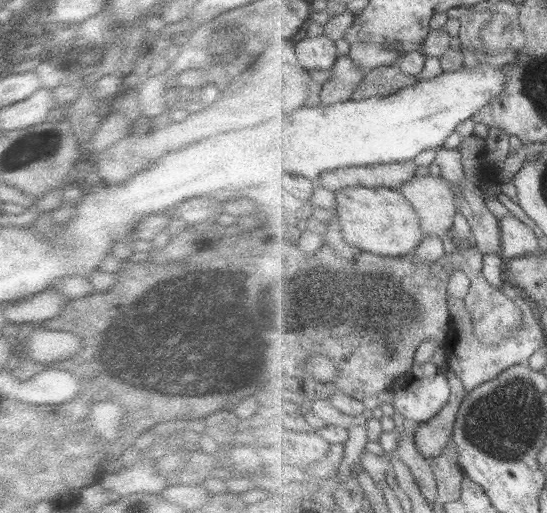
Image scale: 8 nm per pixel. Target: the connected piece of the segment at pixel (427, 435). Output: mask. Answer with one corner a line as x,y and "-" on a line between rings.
448,358
443,371
445,371
445,377
454,380
454,396
452,400
445,401
442,411
432,420
419,423
416,438
414,438
415,448
426,459
444,455
446,446
453,442
458,414
469,394
464,387
464,381
450,368

